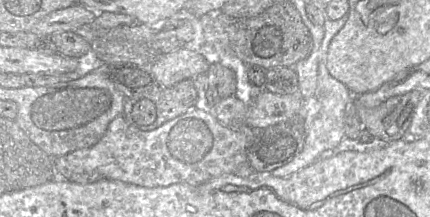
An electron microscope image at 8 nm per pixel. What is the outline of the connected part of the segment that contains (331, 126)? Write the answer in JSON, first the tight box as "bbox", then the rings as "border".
{"bbox":[270,16,356,177],"border":[[[347,16],[338,20],[326,19],[323,27],[325,31],[324,39],[320,47],[320,62],[318,68],[316,98],[316,116],[309,128],[305,138],[302,151],[289,163],[270,171],[275,177],[288,177],[291,174],[305,168],[323,156],[334,155],[333,149],[345,139],[344,123],[348,113],[356,113],[356,104],[353,94],[348,88],[337,79],[333,78],[326,66],[328,48],[333,37],[341,30],[347,21]]]}

